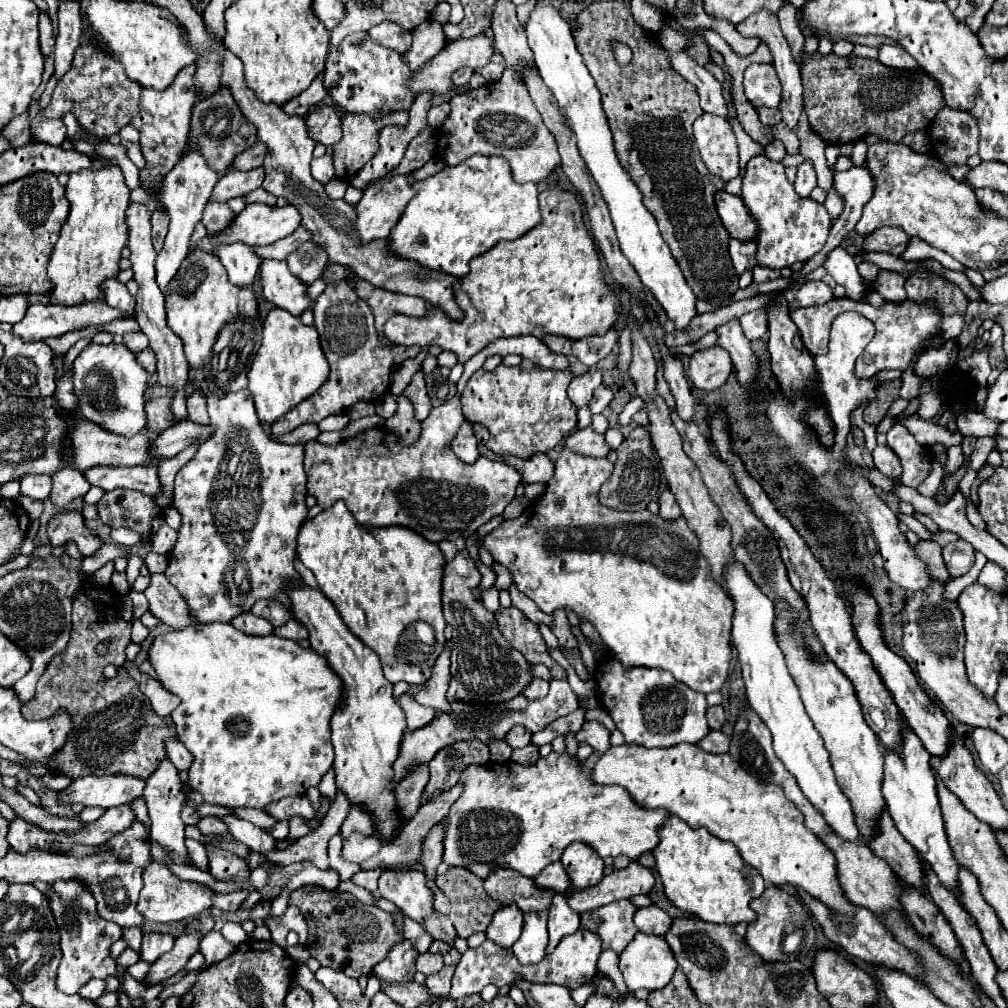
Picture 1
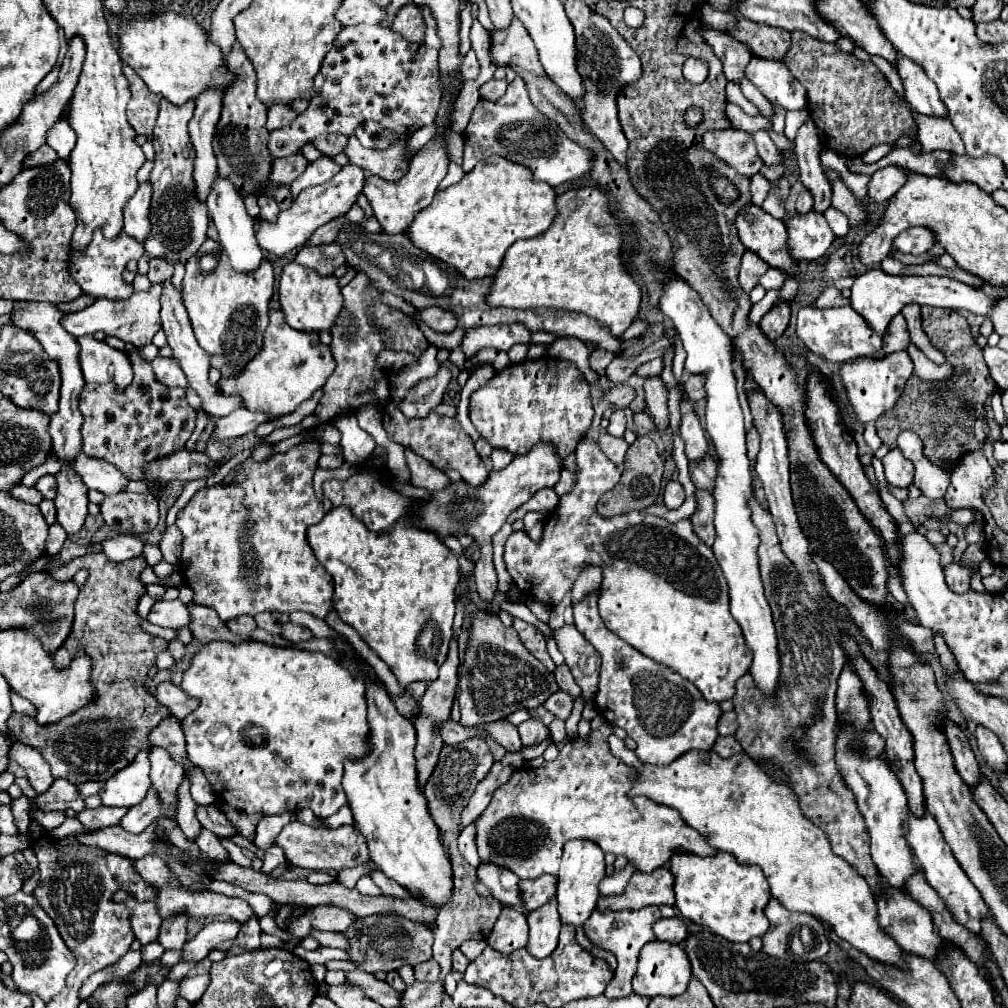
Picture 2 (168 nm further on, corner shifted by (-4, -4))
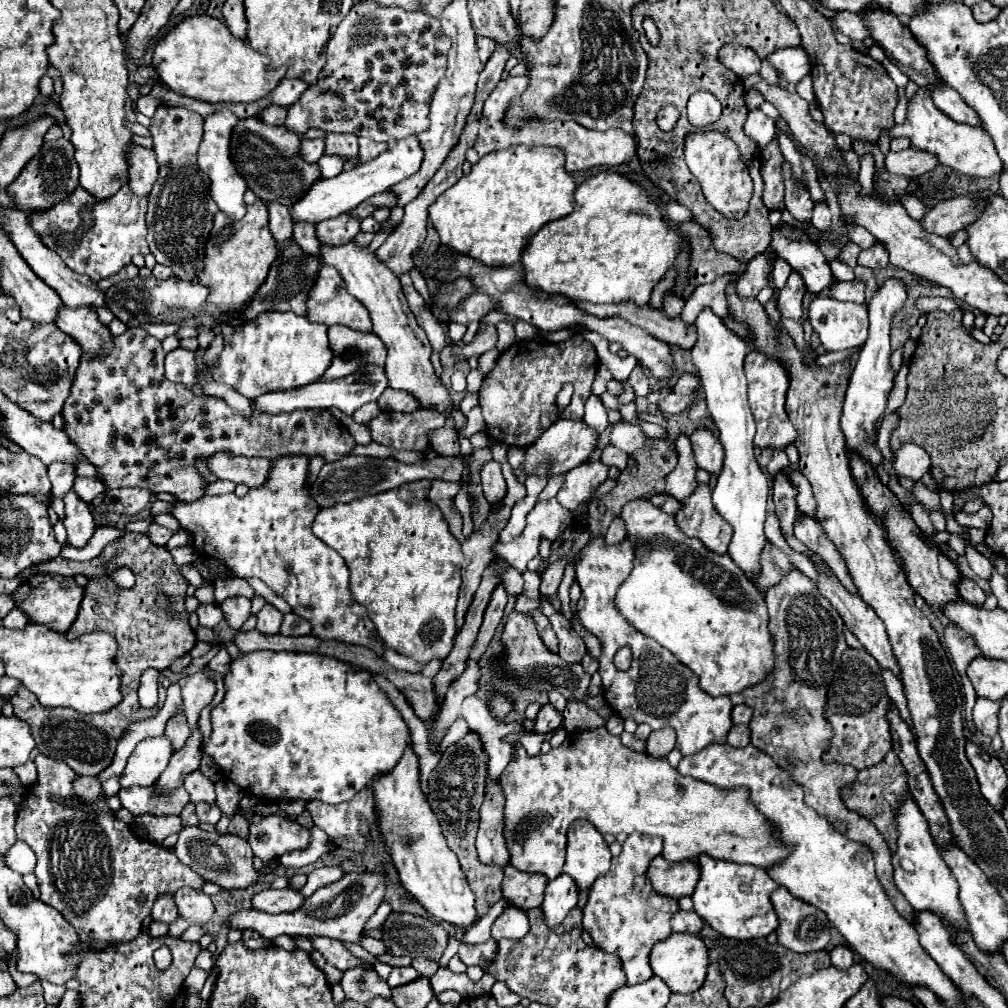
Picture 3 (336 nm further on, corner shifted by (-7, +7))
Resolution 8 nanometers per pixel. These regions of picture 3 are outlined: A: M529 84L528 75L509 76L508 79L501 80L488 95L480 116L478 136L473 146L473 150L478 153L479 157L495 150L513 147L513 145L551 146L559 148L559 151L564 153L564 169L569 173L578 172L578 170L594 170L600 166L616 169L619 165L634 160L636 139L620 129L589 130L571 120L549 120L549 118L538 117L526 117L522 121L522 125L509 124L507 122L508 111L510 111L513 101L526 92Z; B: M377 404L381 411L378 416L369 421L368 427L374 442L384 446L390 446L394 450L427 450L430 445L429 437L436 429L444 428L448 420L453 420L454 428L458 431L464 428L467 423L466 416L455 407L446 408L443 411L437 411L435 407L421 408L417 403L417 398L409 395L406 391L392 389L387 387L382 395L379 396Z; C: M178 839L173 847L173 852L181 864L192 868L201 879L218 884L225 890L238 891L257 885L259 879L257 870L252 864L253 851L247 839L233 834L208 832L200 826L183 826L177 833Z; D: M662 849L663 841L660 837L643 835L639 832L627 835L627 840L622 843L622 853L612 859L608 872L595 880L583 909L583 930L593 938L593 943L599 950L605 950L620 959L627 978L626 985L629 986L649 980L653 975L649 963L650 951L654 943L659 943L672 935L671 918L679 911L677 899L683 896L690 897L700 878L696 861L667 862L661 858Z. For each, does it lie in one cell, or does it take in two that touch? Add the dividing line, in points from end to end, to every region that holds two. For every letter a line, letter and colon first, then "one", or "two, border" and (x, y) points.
A: one
B: two, border (418, 406), (416, 409), (407, 412), (400, 410), (381, 411)
C: one
D: two, border (660, 855), (655, 856), (648, 864), (645, 872), (646, 880), (654, 891), (676, 899)

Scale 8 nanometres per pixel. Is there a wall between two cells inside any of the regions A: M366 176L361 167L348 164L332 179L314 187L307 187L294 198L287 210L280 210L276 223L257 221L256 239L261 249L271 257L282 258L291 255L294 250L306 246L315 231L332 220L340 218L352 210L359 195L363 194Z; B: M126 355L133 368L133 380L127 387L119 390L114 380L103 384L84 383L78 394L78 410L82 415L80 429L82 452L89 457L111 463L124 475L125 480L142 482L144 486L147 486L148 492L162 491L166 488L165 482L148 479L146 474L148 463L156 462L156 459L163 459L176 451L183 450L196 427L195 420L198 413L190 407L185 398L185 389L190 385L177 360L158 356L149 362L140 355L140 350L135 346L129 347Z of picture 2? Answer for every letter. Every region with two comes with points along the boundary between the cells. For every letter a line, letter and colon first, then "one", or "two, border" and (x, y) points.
A: one
B: two, border (150, 362), (149, 364), (154, 376), (160, 382), (167, 386), (177, 386), (184, 390)

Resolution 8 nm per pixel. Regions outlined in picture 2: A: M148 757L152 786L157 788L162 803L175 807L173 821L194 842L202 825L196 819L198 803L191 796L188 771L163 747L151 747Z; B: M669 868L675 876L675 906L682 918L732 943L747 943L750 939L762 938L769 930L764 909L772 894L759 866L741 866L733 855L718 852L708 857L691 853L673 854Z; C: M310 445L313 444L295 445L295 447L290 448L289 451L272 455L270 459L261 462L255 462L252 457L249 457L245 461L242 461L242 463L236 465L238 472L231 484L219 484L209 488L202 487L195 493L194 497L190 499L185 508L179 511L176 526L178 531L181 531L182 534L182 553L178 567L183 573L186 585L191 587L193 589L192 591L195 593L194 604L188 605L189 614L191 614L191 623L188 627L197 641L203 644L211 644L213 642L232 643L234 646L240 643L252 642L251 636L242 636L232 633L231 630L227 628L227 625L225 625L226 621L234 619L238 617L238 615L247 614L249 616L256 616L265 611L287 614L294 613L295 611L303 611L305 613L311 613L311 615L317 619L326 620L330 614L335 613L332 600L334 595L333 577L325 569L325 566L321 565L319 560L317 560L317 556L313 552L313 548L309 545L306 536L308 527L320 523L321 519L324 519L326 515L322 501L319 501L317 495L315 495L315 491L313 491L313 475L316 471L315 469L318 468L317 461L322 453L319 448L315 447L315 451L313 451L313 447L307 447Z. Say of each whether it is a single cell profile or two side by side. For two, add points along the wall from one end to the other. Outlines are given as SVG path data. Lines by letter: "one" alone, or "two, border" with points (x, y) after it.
A: two, border (185, 769), (182, 780), (176, 789), (176, 806)
B: one
C: two, border (194, 604), (210, 606), (224, 622)

